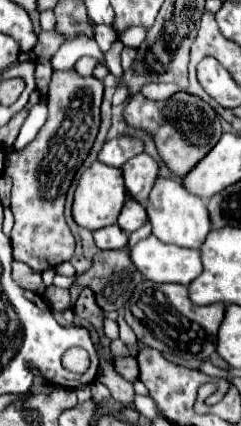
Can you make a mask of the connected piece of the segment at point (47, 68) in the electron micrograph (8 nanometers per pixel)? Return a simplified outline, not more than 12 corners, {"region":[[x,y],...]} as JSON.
{"region":[[49,60],[35,62],[35,82],[41,94],[47,94],[51,82]]}

